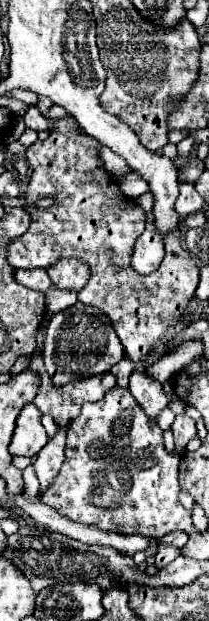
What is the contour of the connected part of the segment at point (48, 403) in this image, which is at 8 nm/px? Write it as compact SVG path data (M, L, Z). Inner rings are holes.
M38 331L36 336L36 350L33 354L33 357L30 361L27 369L30 369L37 373L42 384L40 384L40 390L34 398L34 404L38 406L38 410L42 414L50 414L54 418L54 422L58 422L60 426L68 426L70 420L74 420L78 414L80 414L80 408L84 402L98 402L100 398L104 398L104 394L116 386L116 378L110 374L110 372L104 372L104 374L96 374L96 376L90 376L90 378L82 378L82 380L76 380L76 382L70 382L68 386L62 386L62 388L54 388L52 386L52 380L48 378L48 373L45 370L41 372L41 351L44 347L44 336ZM40 361L40 362L39 362Z

